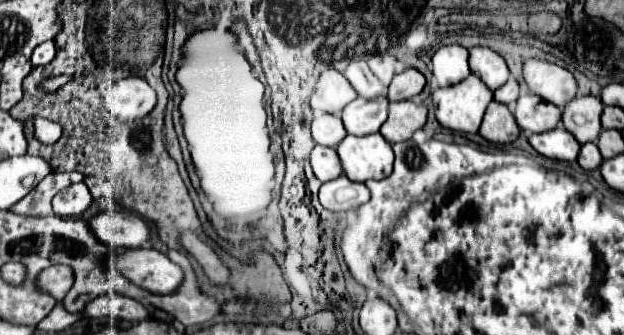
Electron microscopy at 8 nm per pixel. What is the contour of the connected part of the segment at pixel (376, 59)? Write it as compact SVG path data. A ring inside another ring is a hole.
M370 55L368 57L368 65L370 69L374 71L374 75L384 83L384 85L390 85L392 77L396 75L396 57L392 55Z

